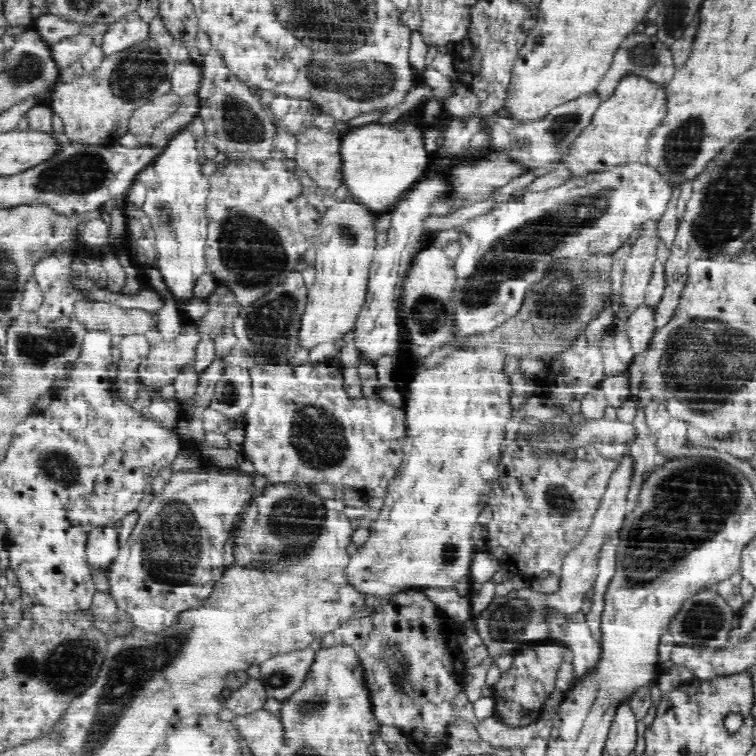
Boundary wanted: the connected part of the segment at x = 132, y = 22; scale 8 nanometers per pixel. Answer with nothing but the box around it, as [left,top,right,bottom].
[99,9,152,55]

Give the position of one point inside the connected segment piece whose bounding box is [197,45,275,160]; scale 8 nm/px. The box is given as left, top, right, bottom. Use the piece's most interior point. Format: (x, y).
(234, 122)

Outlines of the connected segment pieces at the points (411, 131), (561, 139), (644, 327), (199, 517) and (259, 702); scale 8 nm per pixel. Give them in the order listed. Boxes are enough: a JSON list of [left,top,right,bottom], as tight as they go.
[[340,113,429,211],[490,93,601,170],[625,301,657,356],[110,470,253,632],[226,678,270,715]]

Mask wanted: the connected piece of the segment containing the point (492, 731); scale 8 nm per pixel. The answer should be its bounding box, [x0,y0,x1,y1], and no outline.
[477,717,550,752]

